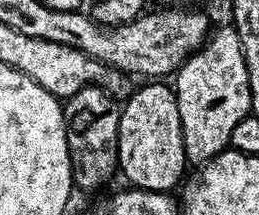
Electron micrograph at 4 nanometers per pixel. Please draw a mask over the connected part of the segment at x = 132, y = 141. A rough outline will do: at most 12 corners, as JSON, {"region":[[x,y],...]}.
{"region":[[169,84],[121,106],[118,169],[135,189],[170,193],[188,169]]}

